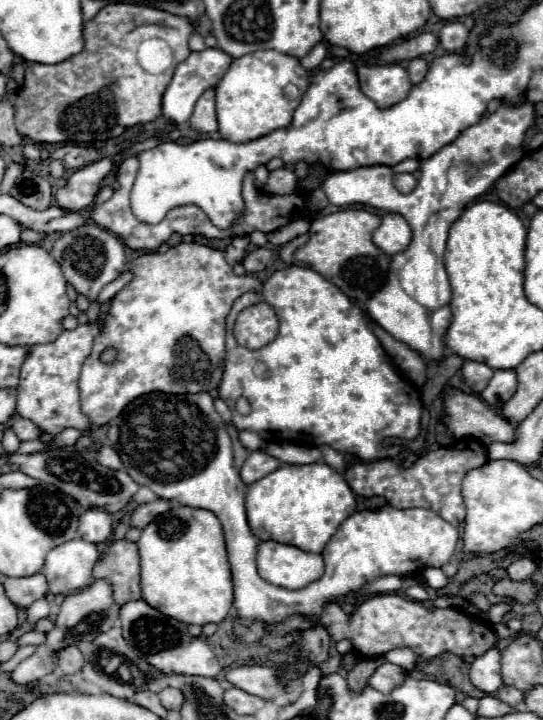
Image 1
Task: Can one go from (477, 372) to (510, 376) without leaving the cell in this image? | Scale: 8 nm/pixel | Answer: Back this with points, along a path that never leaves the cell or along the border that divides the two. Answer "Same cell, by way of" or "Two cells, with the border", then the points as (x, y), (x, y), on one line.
Two cells, with the border (480, 396), (480, 393), (484, 391), (484, 389), (488, 386), (490, 379), (492, 379), (492, 377), (494, 376), (495, 370)

